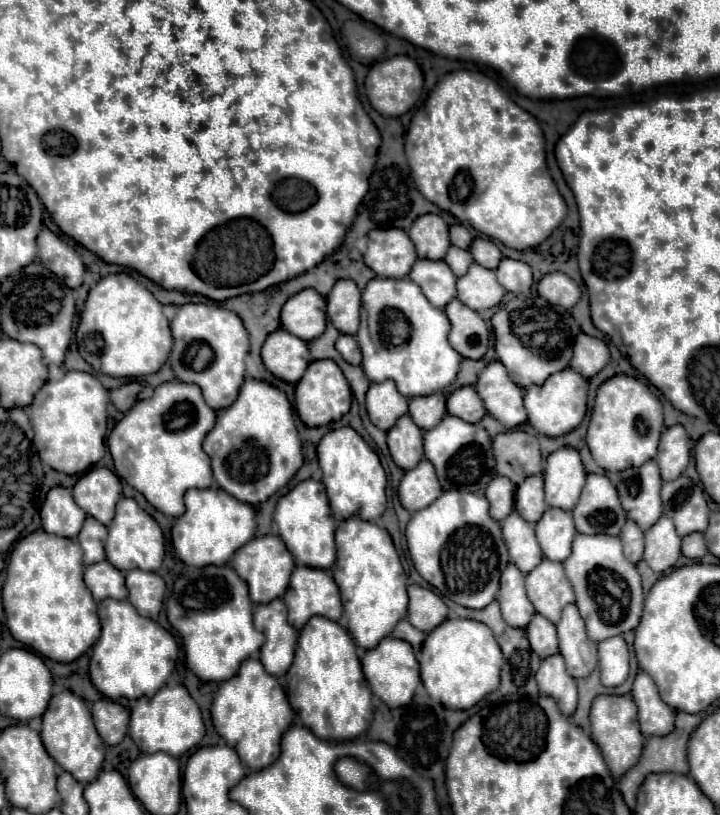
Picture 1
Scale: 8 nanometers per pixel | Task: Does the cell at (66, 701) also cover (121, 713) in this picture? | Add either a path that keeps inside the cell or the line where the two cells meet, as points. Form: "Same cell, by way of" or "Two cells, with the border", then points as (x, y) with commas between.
Two cells, with the border (90, 705), (94, 725), (96, 726), (96, 729), (98, 730), (98, 733), (100, 734), (102, 741), (105, 743), (105, 746)

